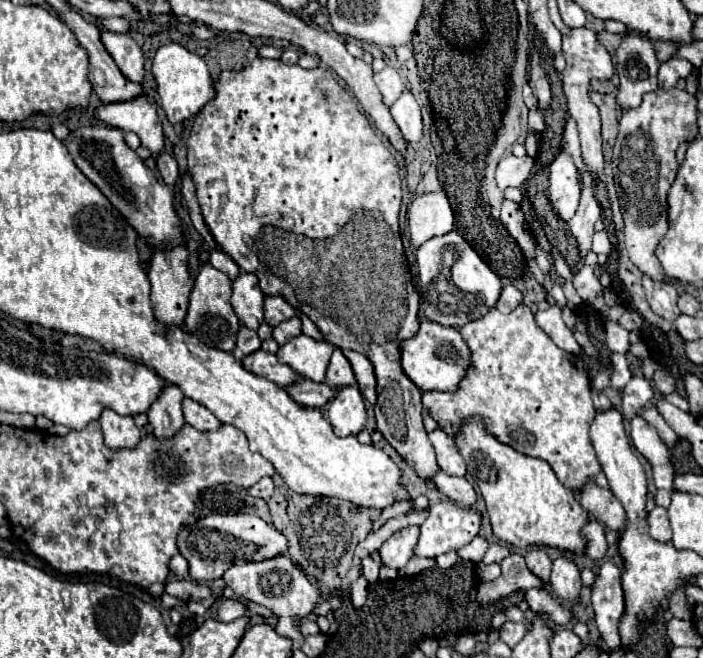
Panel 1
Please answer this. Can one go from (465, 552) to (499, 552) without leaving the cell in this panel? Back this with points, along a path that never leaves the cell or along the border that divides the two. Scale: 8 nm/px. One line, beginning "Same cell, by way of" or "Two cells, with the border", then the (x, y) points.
Two cells, with the border (480, 563), (481, 560), (484, 558), (486, 551), (488, 550), (489, 544)

